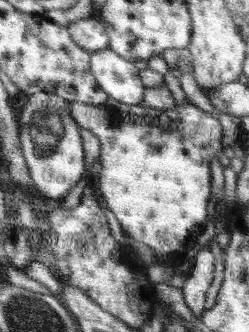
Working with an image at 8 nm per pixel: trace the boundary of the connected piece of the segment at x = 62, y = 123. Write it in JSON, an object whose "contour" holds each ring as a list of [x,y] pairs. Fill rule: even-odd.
{"contour":[[[34,93],[22,101],[20,148],[35,190],[45,201],[60,202],[60,198],[64,198],[78,184],[85,172],[81,126],[71,118],[71,101],[56,94]]]}

